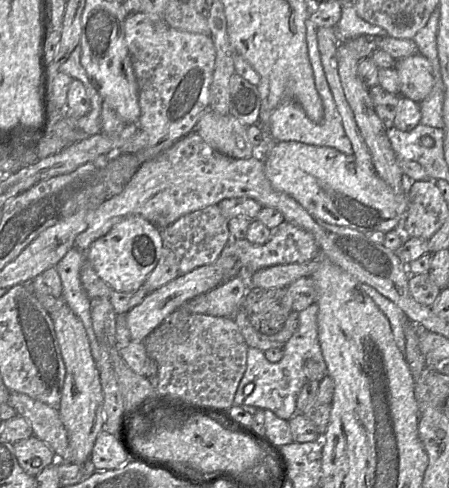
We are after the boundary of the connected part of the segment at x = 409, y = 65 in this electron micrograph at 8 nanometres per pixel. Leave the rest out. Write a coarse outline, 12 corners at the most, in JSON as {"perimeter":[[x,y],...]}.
{"perimeter":[[422,54],[396,60],[400,96],[419,103],[433,87]]}

